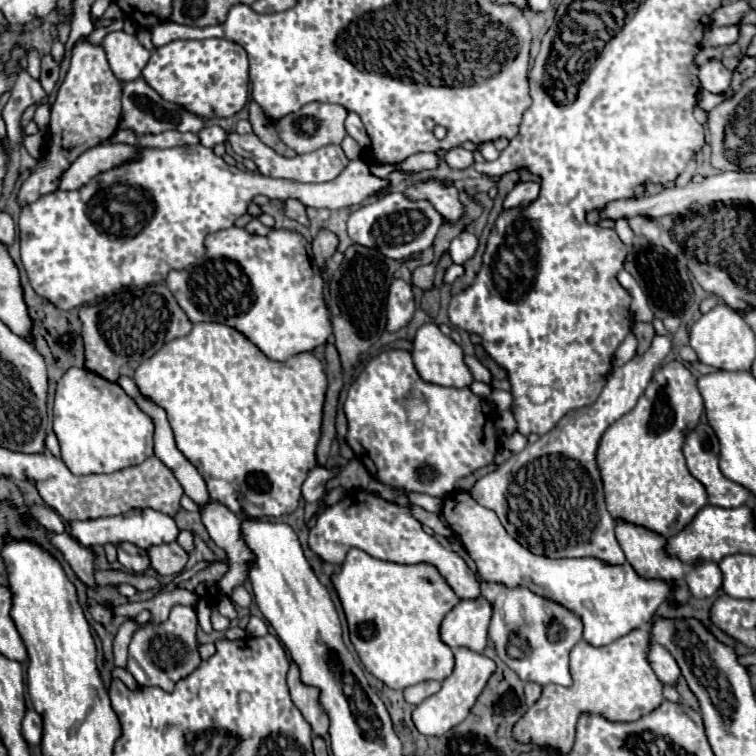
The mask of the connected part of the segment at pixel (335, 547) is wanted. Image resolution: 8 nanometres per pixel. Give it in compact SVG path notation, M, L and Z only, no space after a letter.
M364 490L348 492L338 504L326 508L324 514L318 516L316 526L310 528L308 546L322 560L332 564L342 564L346 558L346 552L354 546L362 548L374 558L390 560L398 564L428 562L440 570L440 574L446 578L446 582L450 584L450 588L456 592L460 600L474 600L480 596L480 582L474 570L470 570L470 566L458 554L440 546L434 536L426 534L422 530L422 524L414 520L406 508L400 508L398 504L388 502Z

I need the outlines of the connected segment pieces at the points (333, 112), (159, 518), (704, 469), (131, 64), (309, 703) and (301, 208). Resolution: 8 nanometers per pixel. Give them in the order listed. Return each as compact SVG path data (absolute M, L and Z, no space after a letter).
M312 102L312 104L306 104L304 108L300 108L298 114L294 112L290 116L284 116L274 126L286 146L296 150L298 154L306 154L306 152L314 152L314 150L328 146L328 144L340 144L346 136L346 128L344 128L346 118L348 118L348 110L340 104Z
M146 508L146 510L132 510L132 512L126 512L120 516L112 516L112 518L74 520L74 522L70 522L70 534L82 546L106 546L106 544L132 542L138 548L152 548L152 546L174 542L178 536L178 526L170 516Z
M700 420L696 424L696 428L692 428L684 440L684 456L686 456L686 464L688 464L688 470L690 474L700 480L708 492L708 504L714 504L714 506L722 506L722 508L736 508L736 506L742 506L748 502L750 498L750 492L746 488L742 488L740 484L724 478L724 474L720 472L718 468L718 438L716 438L716 432L712 430L712 426L704 420Z
M108 32L100 46L106 52L112 72L120 80L136 80L150 58L150 52L136 40L136 36L126 32Z
M294 662L290 664L290 670L288 670L288 688L290 688L292 702L302 712L304 720L308 720L308 724L312 726L314 736L326 738L326 734L328 734L328 716L324 714L324 710L318 704L318 690L300 682L298 668L296 668Z
M286 200L286 202L282 204L282 210L284 210L284 214L286 214L288 218L292 218L292 220L304 224L304 226L308 224L308 218L306 218L306 206L304 206L300 200Z

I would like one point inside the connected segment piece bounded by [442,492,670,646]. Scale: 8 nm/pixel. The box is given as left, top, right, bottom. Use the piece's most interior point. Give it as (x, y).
(611, 601)

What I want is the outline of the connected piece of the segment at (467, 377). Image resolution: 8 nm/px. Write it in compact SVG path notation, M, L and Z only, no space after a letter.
M424 324L418 328L412 342L412 358L418 374L426 382L438 386L452 386L452 388L468 388L474 382L474 376L464 362L462 348L450 336L444 336L436 324Z

